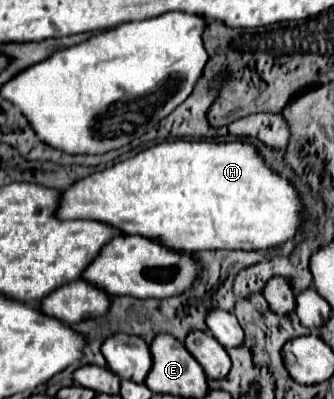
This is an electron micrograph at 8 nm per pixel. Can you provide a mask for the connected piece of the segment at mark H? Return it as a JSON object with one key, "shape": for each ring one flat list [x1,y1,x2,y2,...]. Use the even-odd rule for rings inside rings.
{"shape":[[171,141,157,143,131,159,125,159,105,171,87,175,63,189,55,215,57,219,67,221,95,219,123,231,123,235,141,235,179,253,197,253,205,249,257,251,275,247,295,235,299,229,301,203,295,187,273,173,261,155,255,153,255,147,247,143]]}

